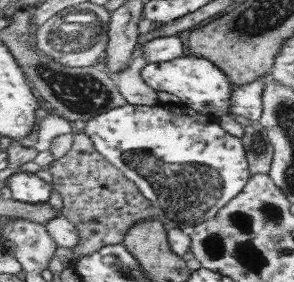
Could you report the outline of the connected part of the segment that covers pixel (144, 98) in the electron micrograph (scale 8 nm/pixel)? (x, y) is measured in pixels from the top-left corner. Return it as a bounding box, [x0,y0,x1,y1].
[114,46,163,106]

